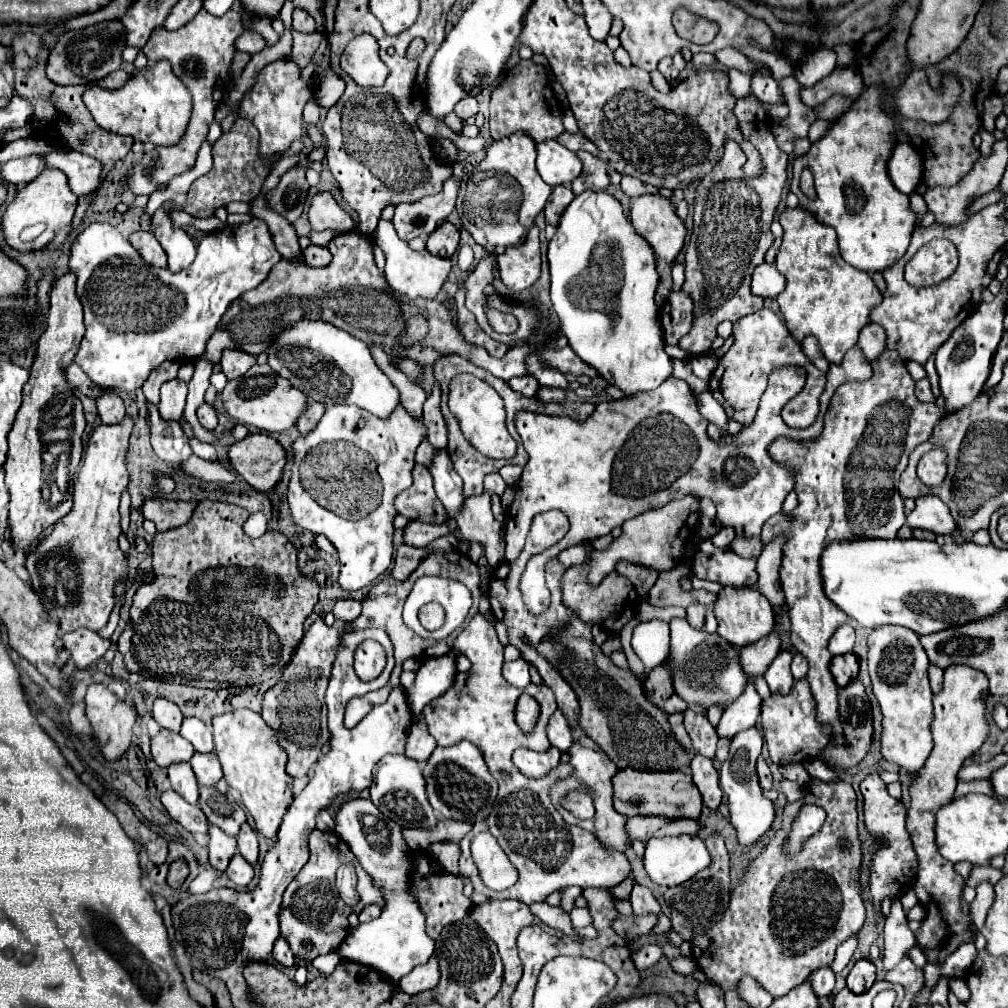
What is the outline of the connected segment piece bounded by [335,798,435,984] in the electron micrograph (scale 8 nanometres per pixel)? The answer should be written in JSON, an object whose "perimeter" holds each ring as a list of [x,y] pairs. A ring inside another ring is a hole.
{"perimeter":[[[359,798],[345,802],[339,808],[335,822],[337,836],[357,856],[363,870],[373,878],[373,886],[381,890],[385,900],[381,916],[351,930],[337,952],[343,960],[353,960],[385,972],[385,976],[397,984],[415,966],[425,964],[431,958],[435,946],[435,942],[425,934],[425,914],[421,912],[417,898],[411,894],[413,850],[403,840],[401,826],[397,822],[389,822],[371,800]]]}

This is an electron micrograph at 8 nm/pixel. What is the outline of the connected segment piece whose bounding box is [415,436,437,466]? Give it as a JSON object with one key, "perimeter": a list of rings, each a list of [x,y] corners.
{"perimeter":[[[427,436],[421,440],[421,444],[419,444],[419,448],[417,448],[417,464],[423,464],[423,466],[429,466],[431,462],[433,462],[433,454],[435,454],[437,450],[429,444],[429,440],[427,440]]]}

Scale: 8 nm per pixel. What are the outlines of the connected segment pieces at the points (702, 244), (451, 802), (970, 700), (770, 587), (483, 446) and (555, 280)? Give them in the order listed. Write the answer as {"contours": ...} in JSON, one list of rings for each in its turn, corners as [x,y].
{"contours":[[[[749,98],[735,104],[733,114],[739,122],[739,130],[763,158],[761,176],[745,176],[745,154],[739,144],[725,140],[723,158],[715,164],[713,172],[701,178],[693,206],[693,234],[685,252],[685,284],[683,290],[693,296],[695,320],[687,336],[679,346],[691,354],[703,354],[717,338],[717,324],[723,320],[737,322],[741,316],[753,314],[763,308],[763,298],[751,294],[751,272],[765,262],[765,254],[771,248],[775,236],[769,226],[773,222],[781,190],[787,182],[787,154],[779,150],[771,134],[771,118],[761,108],[757,98]]],[[[461,740],[447,748],[437,746],[427,760],[423,774],[427,780],[429,802],[439,818],[455,818],[475,824],[489,816],[497,798],[497,782],[489,774],[481,752],[471,742]]],[[[949,666],[945,670],[943,690],[935,694],[935,720],[933,720],[933,752],[925,762],[925,768],[917,772],[917,778],[911,782],[911,806],[907,812],[907,830],[911,834],[915,852],[919,856],[917,876],[913,882],[913,890],[917,892],[919,902],[925,906],[927,916],[921,922],[921,928],[915,932],[917,946],[927,956],[927,964],[939,966],[945,958],[955,952],[961,944],[969,942],[975,936],[975,928],[971,922],[969,904],[963,904],[961,892],[965,880],[955,874],[953,864],[945,860],[935,846],[935,816],[937,810],[953,800],[953,792],[957,786],[957,772],[963,762],[971,758],[981,744],[989,736],[989,710],[987,710],[987,694],[989,694],[989,678],[975,668],[969,666]]],[[[779,536],[775,542],[767,544],[757,560],[757,590],[773,604],[773,608],[783,606],[785,598],[781,592],[779,582],[779,566],[781,566],[781,552],[783,552],[785,536]]],[[[457,374],[449,382],[449,410],[457,418],[463,436],[483,454],[483,456],[495,456],[495,432],[507,432],[505,430],[505,410],[501,396],[487,386],[485,382],[479,382],[471,374]]],[[[589,190],[589,192],[575,196],[573,204],[569,204],[569,208],[561,216],[561,222],[557,226],[557,234],[549,242],[547,258],[549,258],[549,270],[551,270],[551,302],[553,302],[553,308],[559,316],[559,330],[565,334],[565,338],[569,340],[569,346],[575,350],[575,354],[583,362],[593,366],[603,380],[607,380],[609,384],[623,390],[625,396],[635,396],[635,394],[639,394],[639,390],[653,390],[663,380],[667,380],[671,376],[671,358],[663,350],[665,340],[663,340],[663,332],[661,332],[661,324],[659,324],[659,310],[657,310],[655,300],[653,300],[653,294],[655,294],[657,284],[659,284],[659,274],[655,270],[655,256],[653,256],[653,250],[649,248],[649,244],[645,244],[645,240],[641,240],[641,236],[637,236],[637,232],[633,232],[631,220],[625,218],[621,204],[611,194]]]]}

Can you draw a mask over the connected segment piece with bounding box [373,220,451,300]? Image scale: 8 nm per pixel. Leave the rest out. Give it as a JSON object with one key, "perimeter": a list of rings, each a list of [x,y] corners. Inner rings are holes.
{"perimeter":[[[379,220],[379,226],[377,230],[373,232],[373,238],[375,242],[381,246],[381,250],[385,252],[387,256],[387,264],[385,264],[385,278],[389,282],[389,288],[397,294],[403,294],[407,298],[435,298],[443,286],[443,282],[447,280],[447,274],[449,274],[449,268],[451,268],[451,262],[449,260],[441,260],[439,256],[433,256],[429,254],[427,250],[421,250],[421,252],[415,252],[409,248],[407,242],[403,242],[393,224],[387,222],[387,220]]]}

